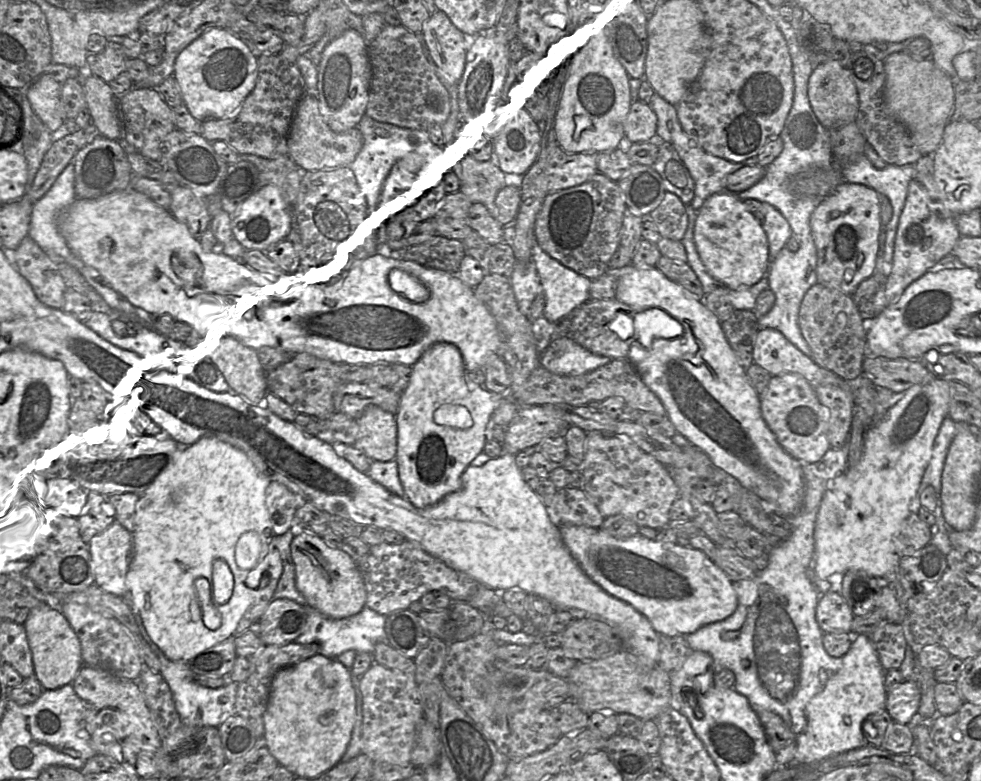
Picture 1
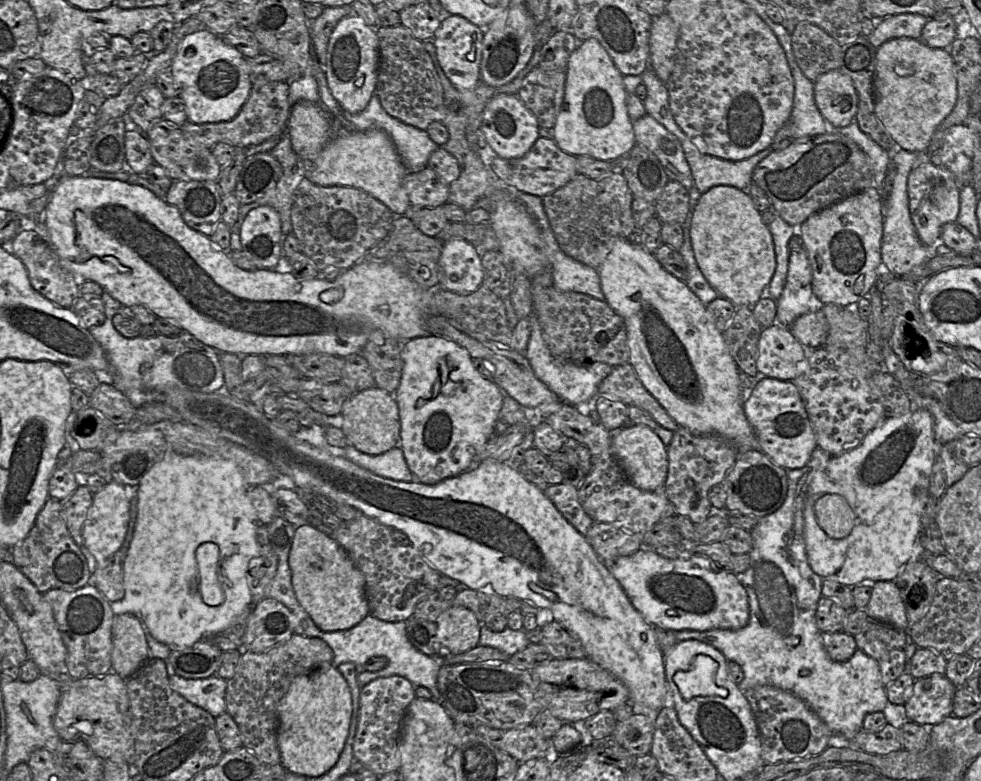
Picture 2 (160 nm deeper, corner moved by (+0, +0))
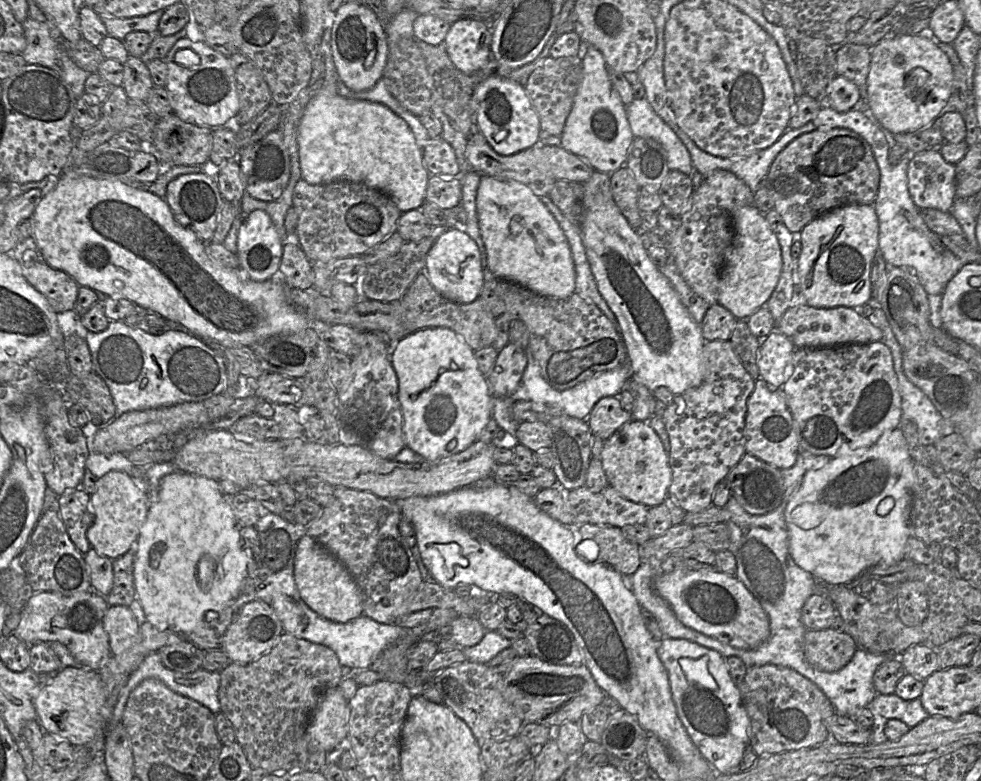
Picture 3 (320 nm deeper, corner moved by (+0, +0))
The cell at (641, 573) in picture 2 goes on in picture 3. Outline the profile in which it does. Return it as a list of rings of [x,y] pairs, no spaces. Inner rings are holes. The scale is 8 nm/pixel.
[[[714,566],[672,573],[659,572],[654,579],[654,587],[682,624],[732,647],[754,649],[770,635],[769,617],[761,604],[736,576],[725,574]]]

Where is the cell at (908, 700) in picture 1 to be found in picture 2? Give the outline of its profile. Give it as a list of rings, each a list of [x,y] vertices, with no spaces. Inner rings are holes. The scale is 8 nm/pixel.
[[[944,674],[916,679],[903,705],[906,718],[926,728],[940,723],[952,715],[956,689]]]

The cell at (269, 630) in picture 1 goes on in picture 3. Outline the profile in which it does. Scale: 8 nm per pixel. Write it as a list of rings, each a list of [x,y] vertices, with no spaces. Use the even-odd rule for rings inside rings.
[[[255,599],[245,604],[229,625],[221,649],[231,662],[248,664],[266,654],[284,633],[282,623],[274,609],[262,600]]]

